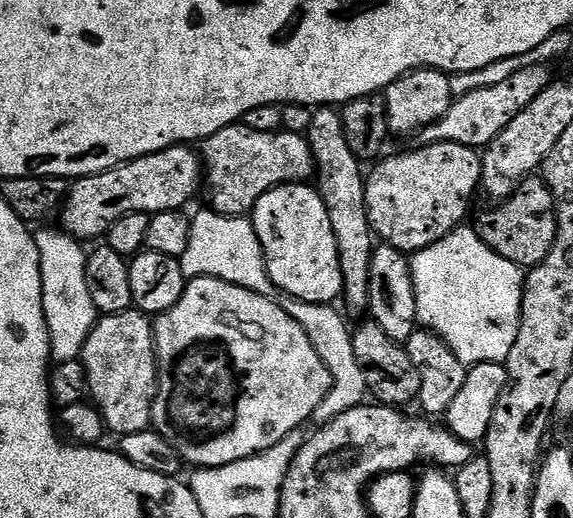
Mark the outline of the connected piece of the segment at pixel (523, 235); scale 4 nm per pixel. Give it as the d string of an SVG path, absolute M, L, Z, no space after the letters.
M539 174L529 175L521 190L482 212L474 222L474 230L494 253L522 269L531 269L546 261L556 240L556 198Z

